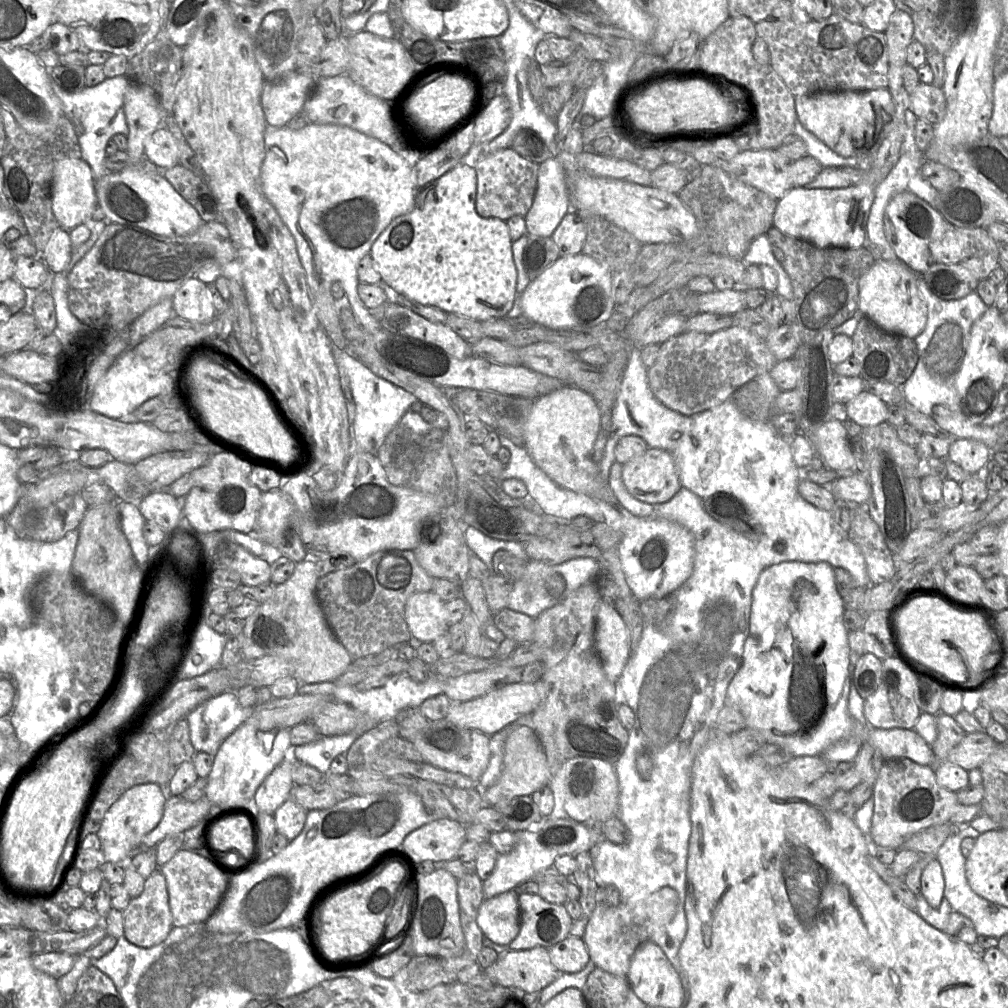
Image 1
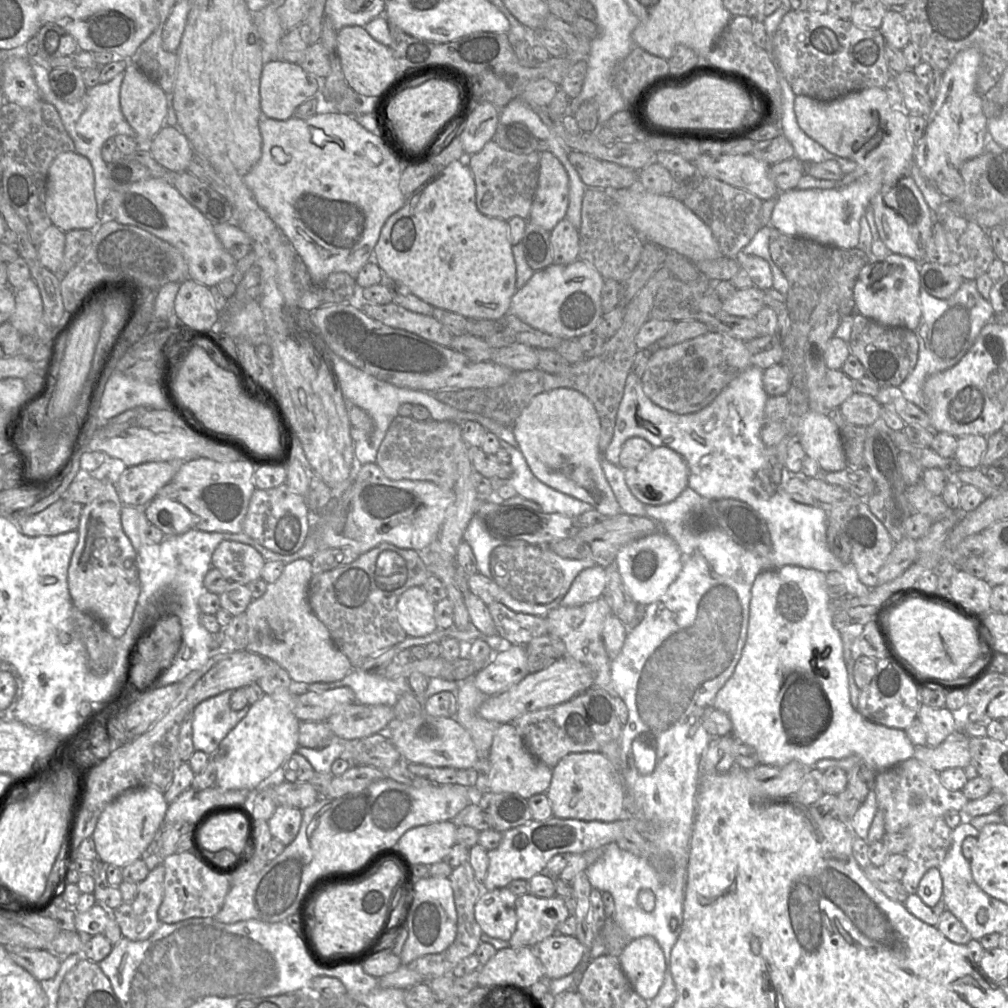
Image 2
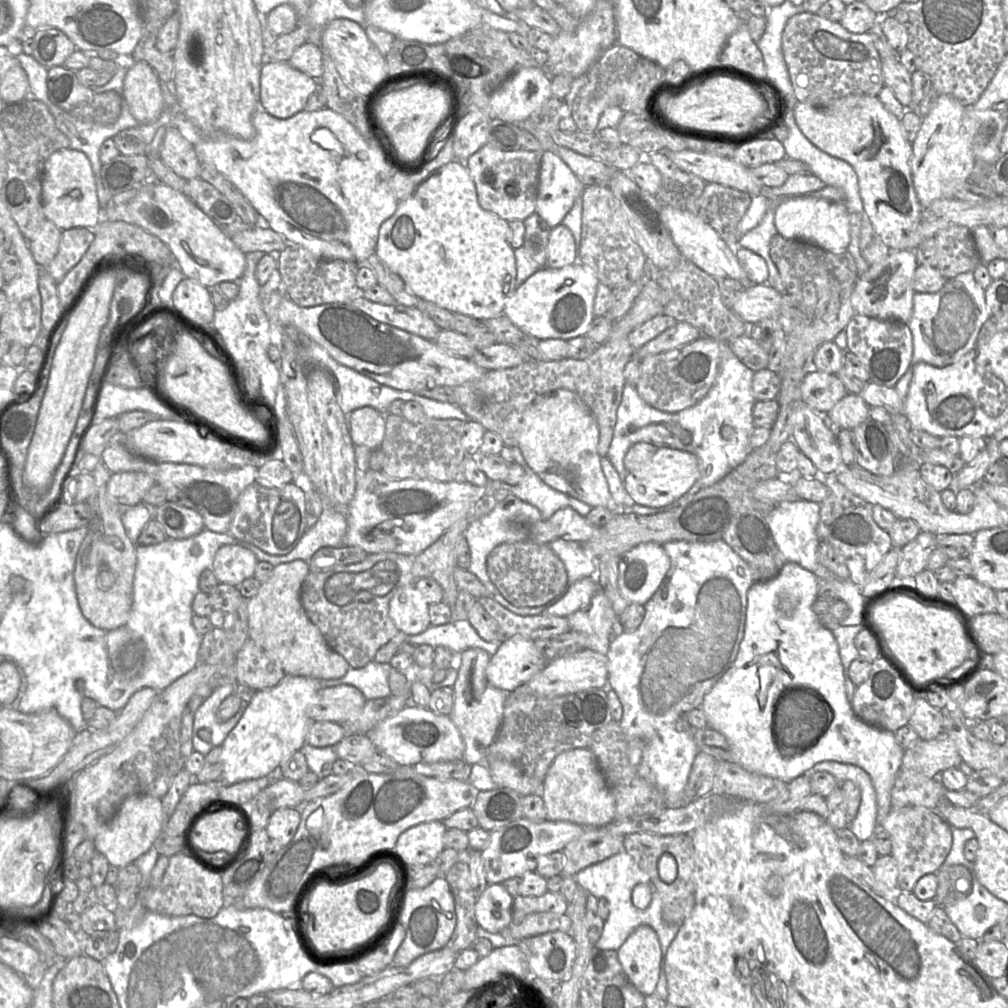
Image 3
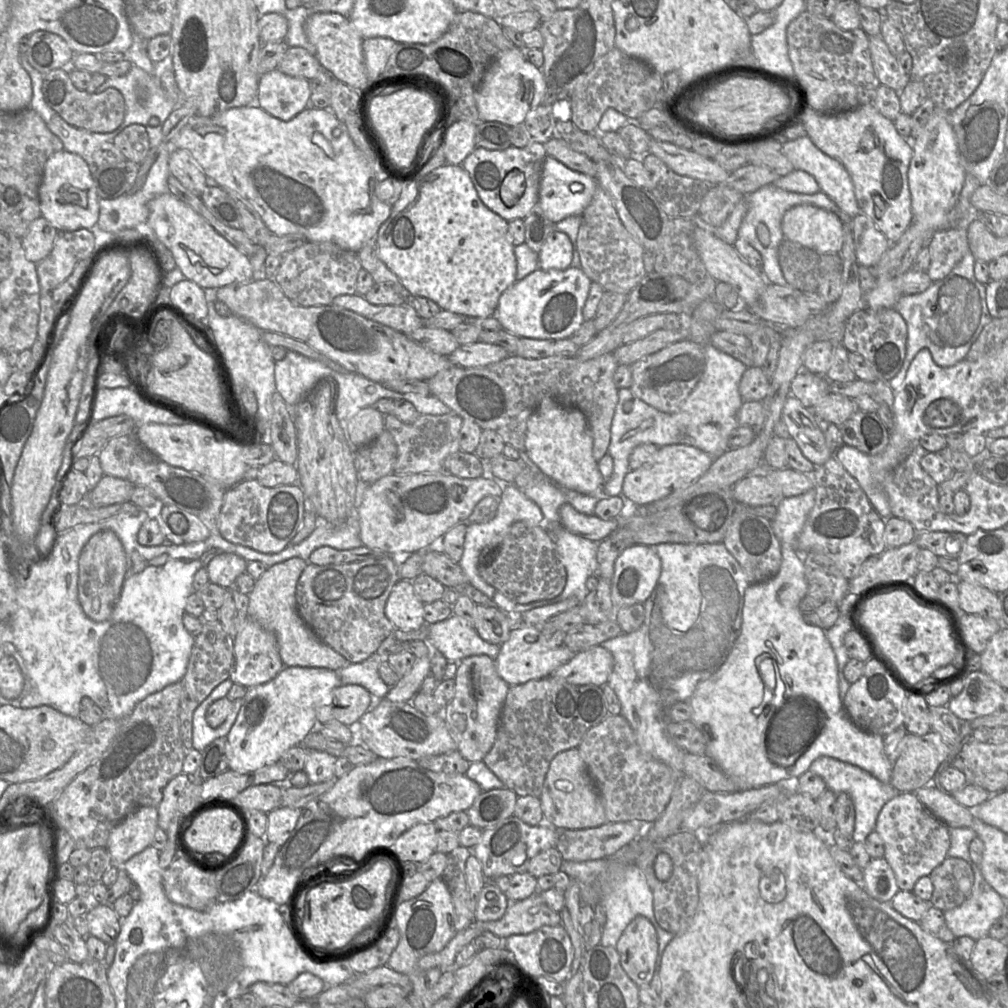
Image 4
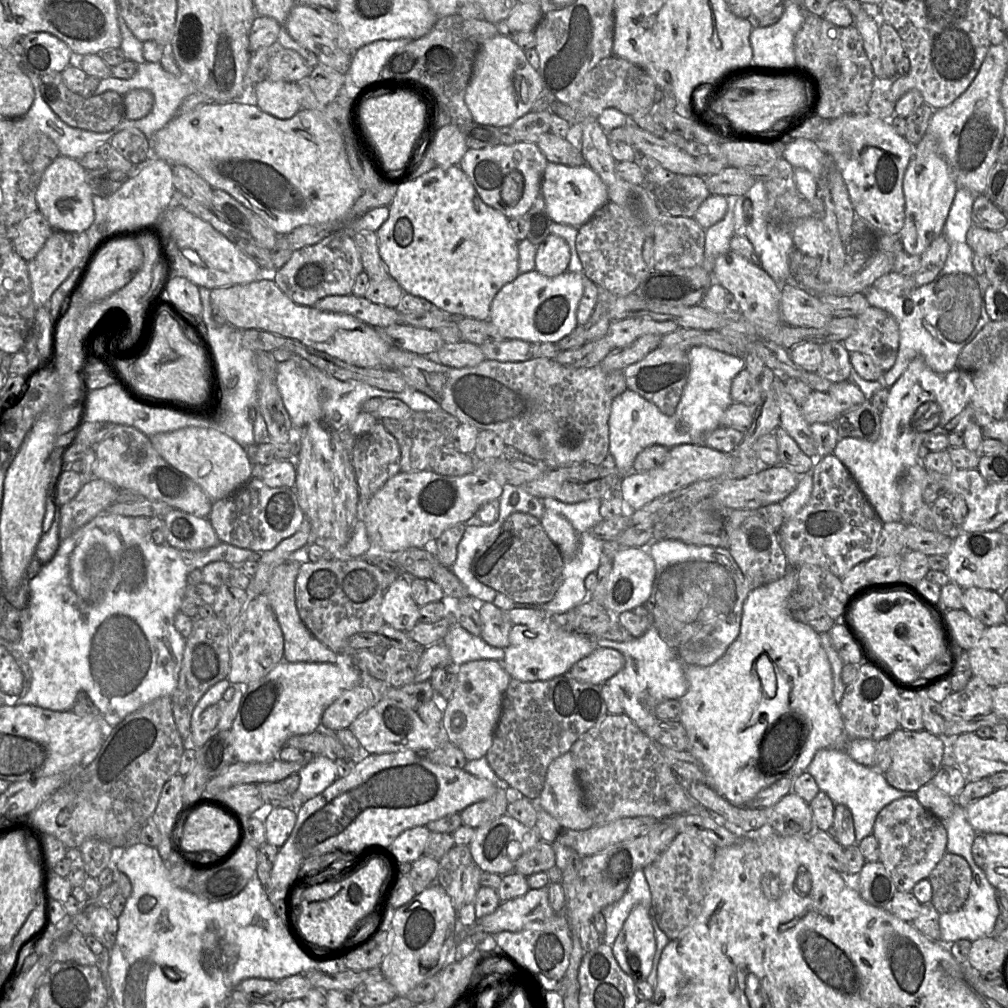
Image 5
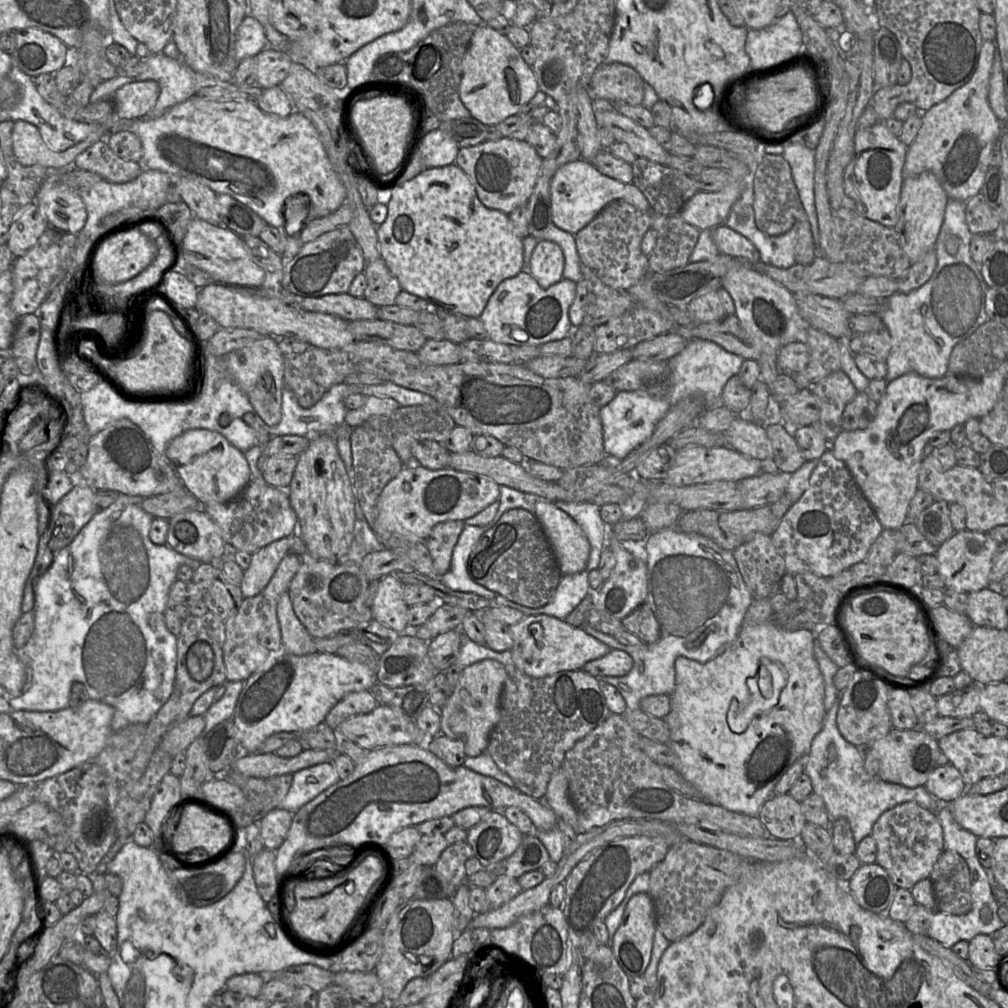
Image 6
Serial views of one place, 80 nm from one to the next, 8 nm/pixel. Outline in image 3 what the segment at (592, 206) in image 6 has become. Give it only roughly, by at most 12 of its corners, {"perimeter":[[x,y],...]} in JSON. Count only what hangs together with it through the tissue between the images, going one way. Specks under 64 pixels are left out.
{"perimeter":[[555,151],[543,152],[535,212],[562,224],[584,188]]}

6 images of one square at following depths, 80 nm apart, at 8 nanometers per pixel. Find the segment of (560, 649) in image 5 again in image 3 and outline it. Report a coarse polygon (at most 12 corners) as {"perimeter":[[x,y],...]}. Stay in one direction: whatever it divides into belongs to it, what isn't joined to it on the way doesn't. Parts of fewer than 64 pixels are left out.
{"perimeter":[[506,638],[486,668],[511,692],[548,663],[534,640]]}

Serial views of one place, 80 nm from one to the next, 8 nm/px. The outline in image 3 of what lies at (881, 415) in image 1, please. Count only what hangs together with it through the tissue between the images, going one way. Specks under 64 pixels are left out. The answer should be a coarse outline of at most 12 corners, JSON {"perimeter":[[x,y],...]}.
{"perimeter":[[849,393],[822,415],[842,429],[870,416],[870,407]]}

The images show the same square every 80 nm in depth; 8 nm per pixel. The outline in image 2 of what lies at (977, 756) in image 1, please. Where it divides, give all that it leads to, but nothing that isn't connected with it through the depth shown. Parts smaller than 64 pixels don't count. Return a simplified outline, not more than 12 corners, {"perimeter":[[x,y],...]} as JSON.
{"perimeter":[[957,730],[936,747],[915,746],[913,758],[938,773],[964,769],[969,739]]}

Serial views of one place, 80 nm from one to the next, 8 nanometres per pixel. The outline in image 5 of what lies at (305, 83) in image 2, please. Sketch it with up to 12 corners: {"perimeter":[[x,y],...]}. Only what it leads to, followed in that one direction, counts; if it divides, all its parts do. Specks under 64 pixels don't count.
{"perimeter":[[266,78],[250,103],[279,119],[302,109],[295,82]]}

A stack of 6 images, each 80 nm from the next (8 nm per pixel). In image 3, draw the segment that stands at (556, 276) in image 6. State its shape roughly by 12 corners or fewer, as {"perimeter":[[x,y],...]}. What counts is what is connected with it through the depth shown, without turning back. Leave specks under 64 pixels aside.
{"perimeter":[[563,224],[552,228],[546,267],[577,261],[575,239]]}

